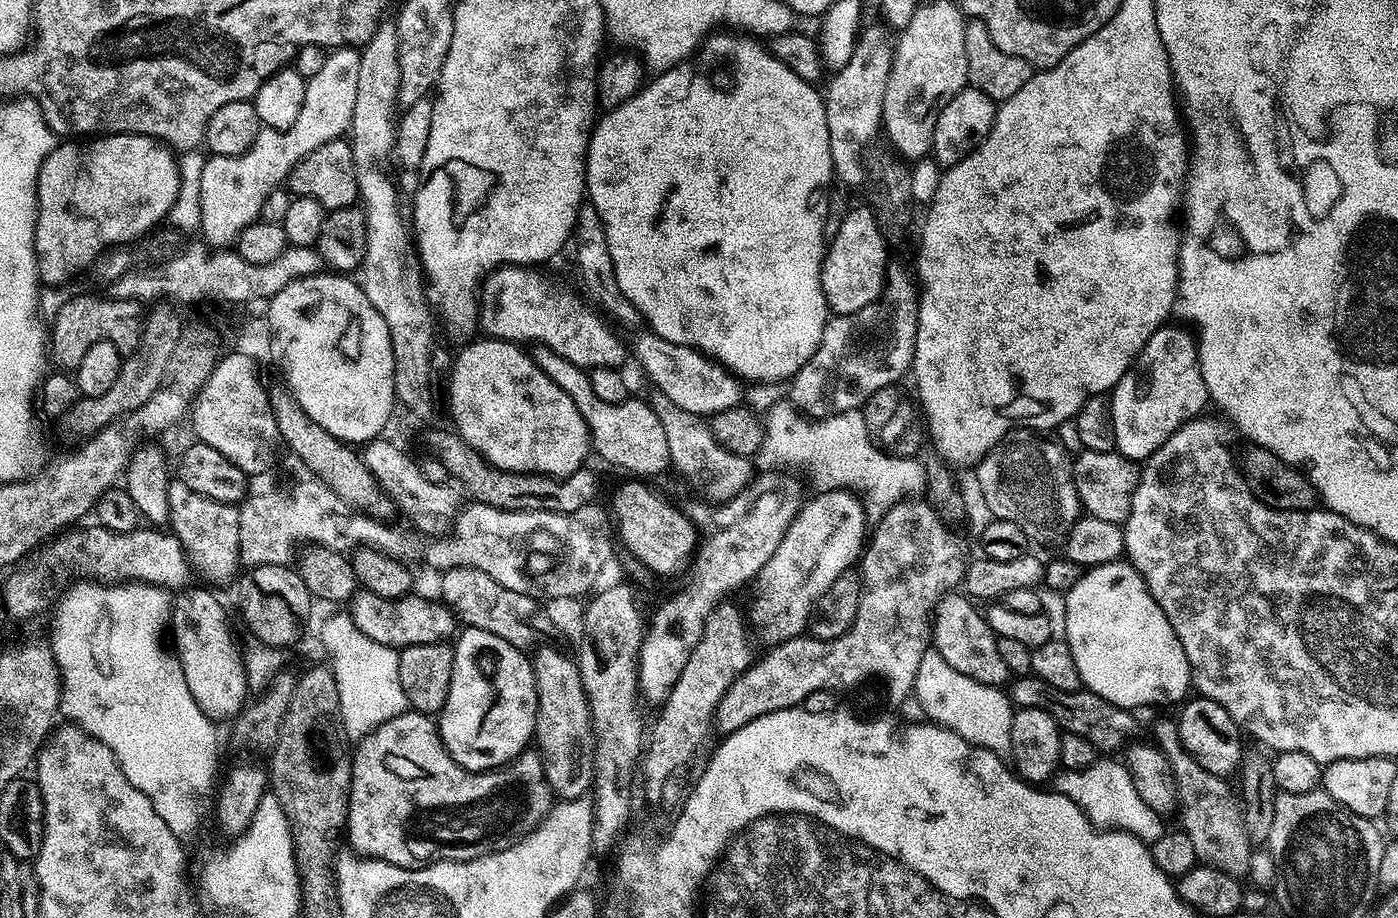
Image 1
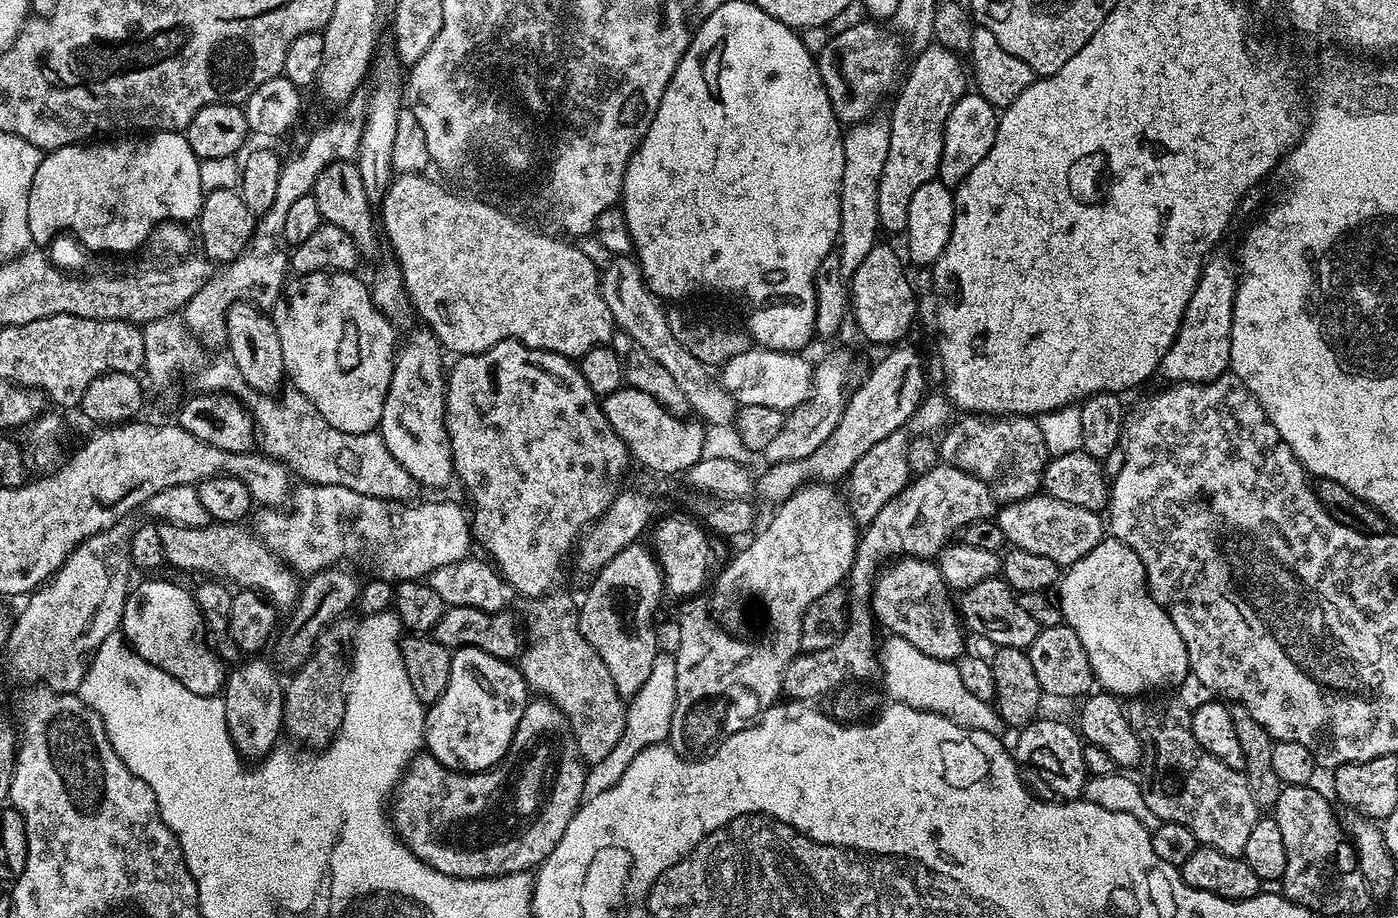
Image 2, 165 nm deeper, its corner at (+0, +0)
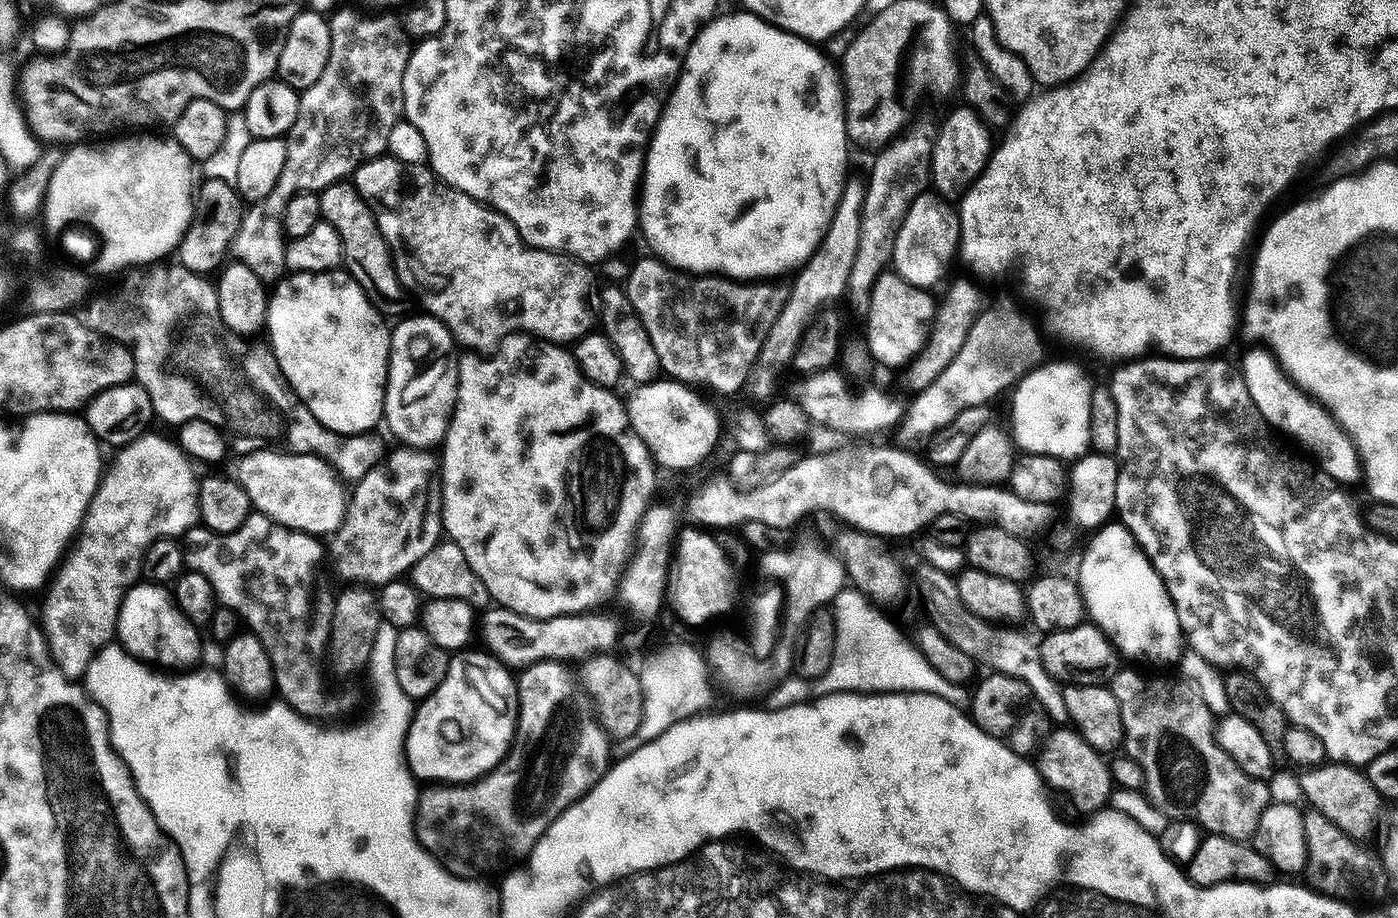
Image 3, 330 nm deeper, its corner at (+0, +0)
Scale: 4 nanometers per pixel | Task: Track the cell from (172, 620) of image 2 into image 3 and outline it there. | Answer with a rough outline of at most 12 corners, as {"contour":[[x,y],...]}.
{"contour":[[137,582],[116,636],[137,660],[184,670],[200,656],[197,625],[163,584]]}

